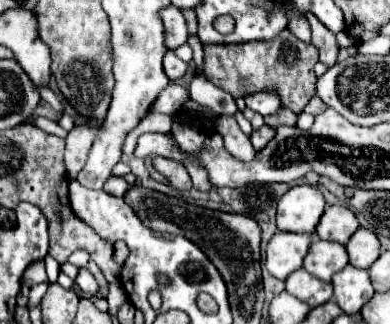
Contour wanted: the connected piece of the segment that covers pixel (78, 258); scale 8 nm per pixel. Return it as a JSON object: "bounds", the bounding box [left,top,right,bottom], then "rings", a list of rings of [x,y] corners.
{"bounds":[69,249,107,295],"rings":[[[85,249],[75,251],[75,253],[69,257],[69,263],[77,265],[77,267],[85,267],[85,269],[89,269],[89,271],[91,271],[91,275],[93,275],[93,277],[99,281],[99,285],[103,287],[103,289],[101,289],[101,293],[103,293],[103,295],[107,295],[107,281],[105,281],[105,277],[103,277],[101,269],[91,261],[91,257],[89,257],[89,253],[87,253]]]}

